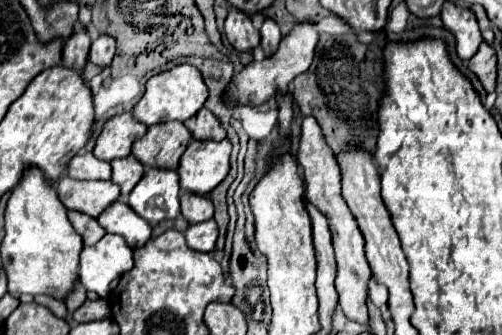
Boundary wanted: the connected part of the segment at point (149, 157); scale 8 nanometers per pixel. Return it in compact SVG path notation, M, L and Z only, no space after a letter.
M181 122L153 124L145 136L133 142L133 156L149 168L177 170L189 138L191 134Z

